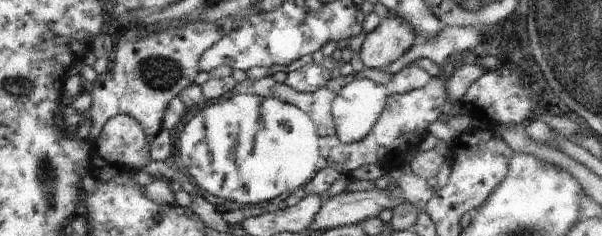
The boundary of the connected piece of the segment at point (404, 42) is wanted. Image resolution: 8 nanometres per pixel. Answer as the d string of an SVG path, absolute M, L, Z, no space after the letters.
M387 16L373 32L366 35L359 56L367 68L383 68L408 52L418 36L414 28L396 16Z

